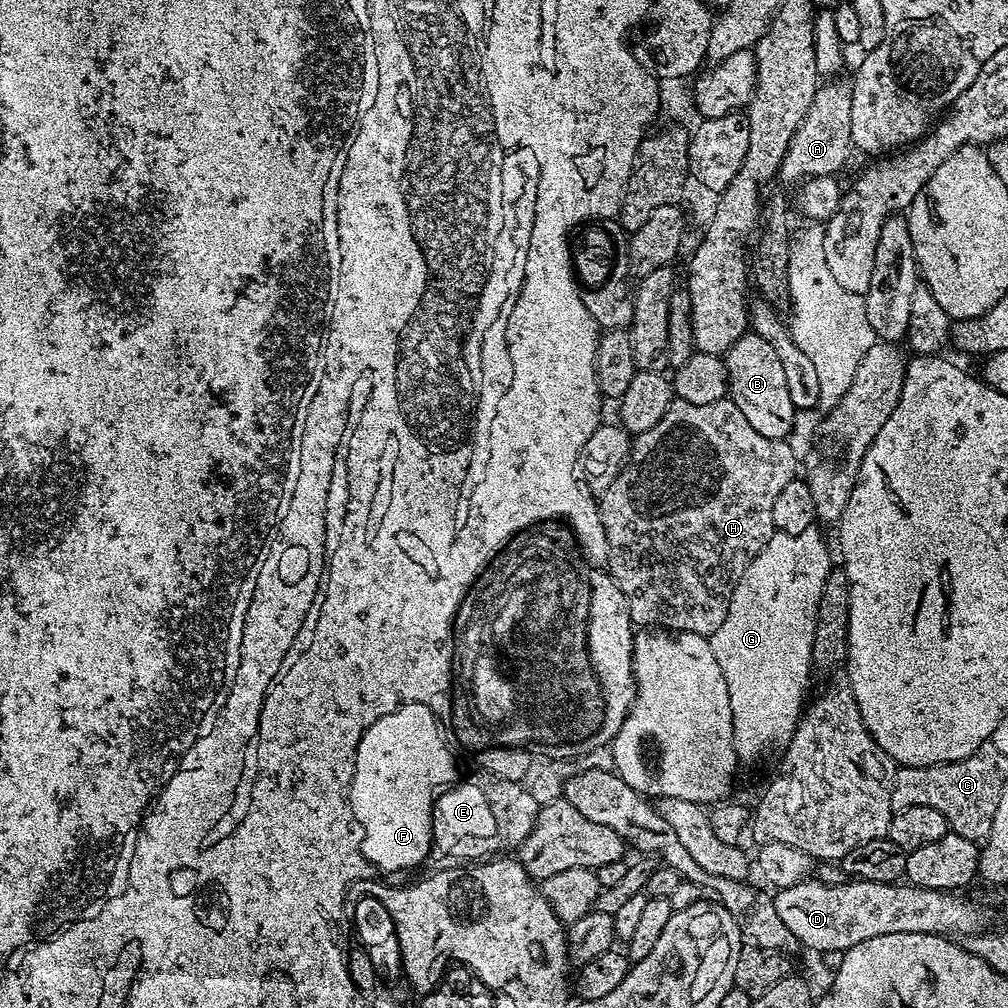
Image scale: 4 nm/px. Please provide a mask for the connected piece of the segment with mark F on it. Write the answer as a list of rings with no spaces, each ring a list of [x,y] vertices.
[[[407,701],[400,705],[389,715],[382,715],[376,719],[364,732],[363,738],[359,742],[359,748],[356,751],[355,758],[355,774],[351,782],[351,790],[348,792],[348,800],[352,810],[352,816],[355,823],[364,832],[359,839],[360,852],[373,864],[373,867],[384,870],[402,870],[418,865],[424,861],[429,852],[433,849],[432,837],[432,809],[434,808],[435,800],[440,791],[447,789],[456,779],[456,762],[454,756],[446,744],[440,726],[436,720],[435,714],[426,706],[423,701]]]

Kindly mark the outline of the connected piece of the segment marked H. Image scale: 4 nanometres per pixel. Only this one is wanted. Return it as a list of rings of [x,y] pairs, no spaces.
[[[725,398],[718,402],[710,402],[706,406],[694,406],[694,402],[673,399],[672,405],[642,434],[638,434],[632,440],[632,450],[628,454],[628,461],[624,468],[610,482],[610,486],[599,497],[600,521],[606,530],[606,542],[608,543],[608,567],[616,585],[622,590],[622,594],[628,600],[628,609],[633,625],[655,626],[661,629],[672,629],[674,631],[693,632],[710,638],[726,622],[726,614],[730,610],[730,598],[750,562],[770,542],[770,538],[775,534],[774,526],[774,502],[778,499],[778,494],[786,486],[786,482],[797,479],[798,461],[794,450],[790,450],[787,440],[771,440],[765,438],[763,434],[758,434],[750,422],[738,410],[738,406],[731,398]]]

